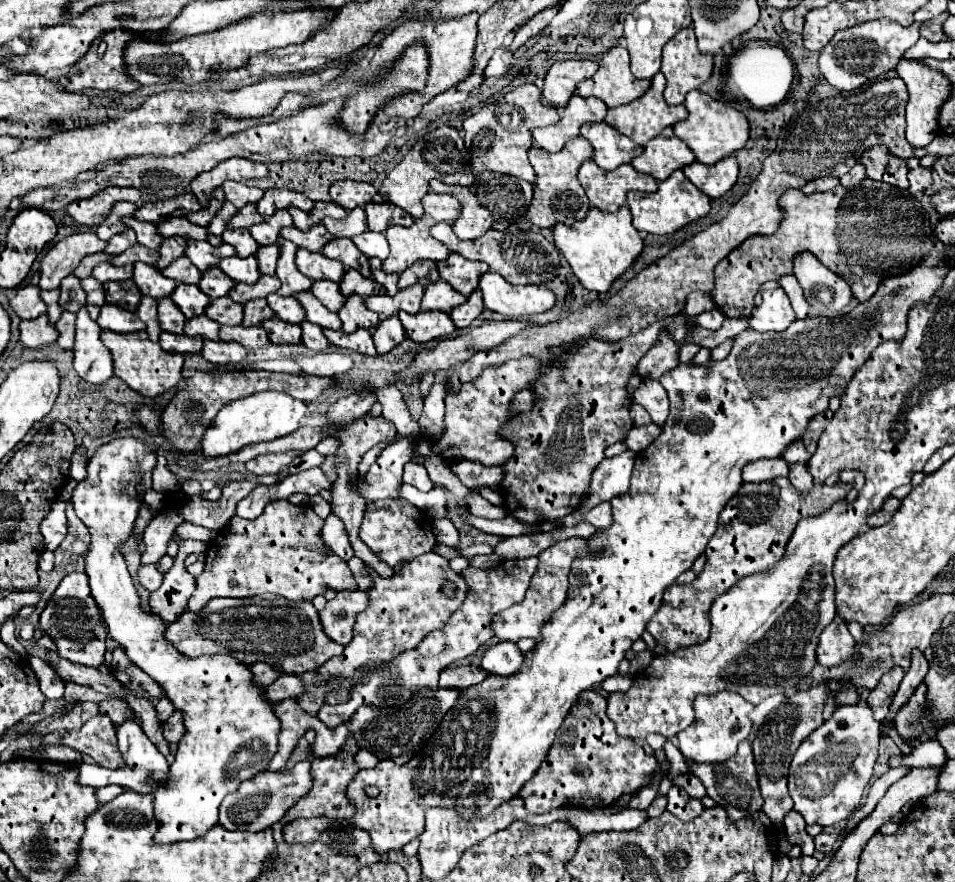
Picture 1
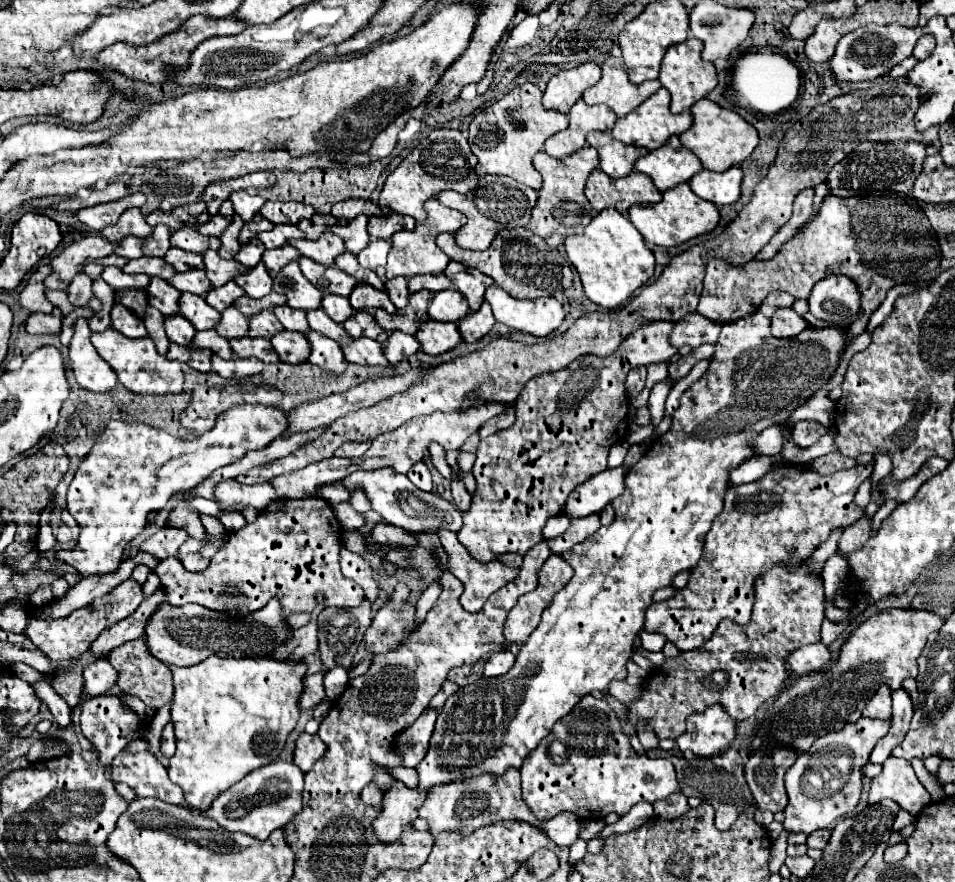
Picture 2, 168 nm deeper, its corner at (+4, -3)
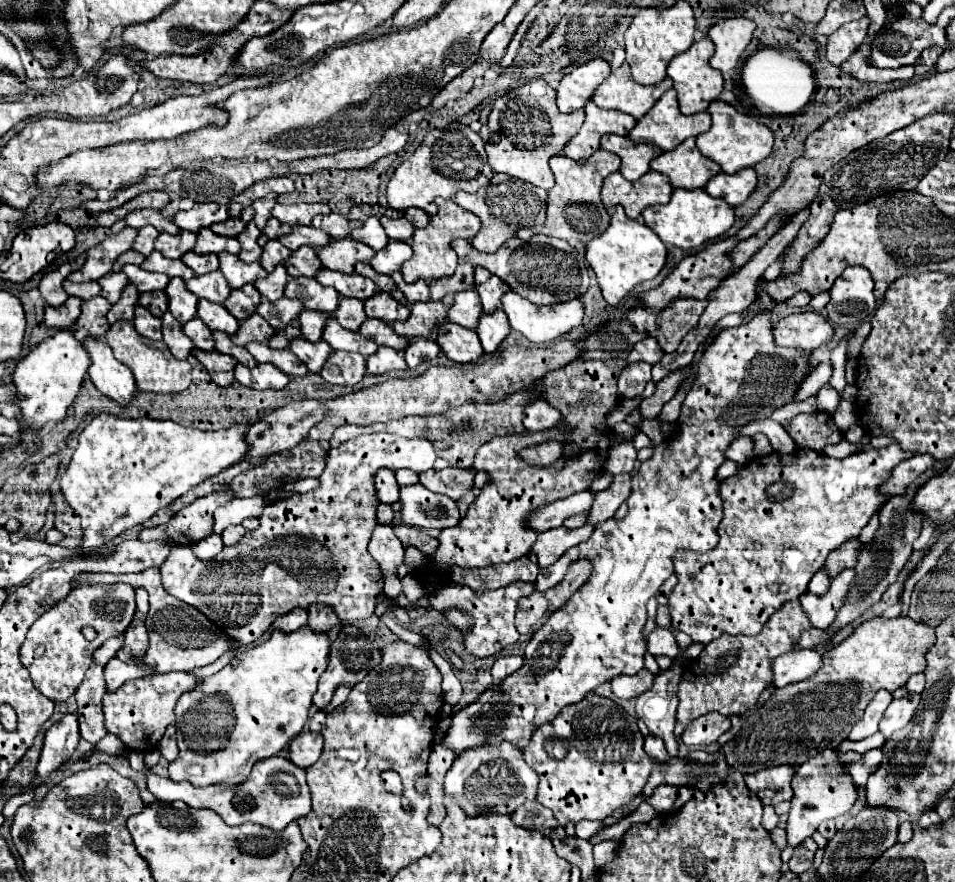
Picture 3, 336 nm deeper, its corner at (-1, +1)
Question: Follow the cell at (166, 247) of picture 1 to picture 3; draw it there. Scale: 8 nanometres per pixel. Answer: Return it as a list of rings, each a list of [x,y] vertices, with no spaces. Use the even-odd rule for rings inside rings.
[[[189,251],[181,259],[185,261],[187,267],[191,267],[195,271],[195,275],[205,275],[205,273],[211,273],[211,271],[217,271],[219,269],[219,259],[217,259],[215,253],[197,255],[197,253]]]

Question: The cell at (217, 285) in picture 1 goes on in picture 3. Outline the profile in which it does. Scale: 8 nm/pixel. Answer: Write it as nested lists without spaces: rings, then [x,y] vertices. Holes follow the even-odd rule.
[[[245,285],[245,287],[241,287],[241,289],[233,289],[231,293],[229,293],[229,299],[225,299],[225,309],[233,315],[233,317],[237,317],[237,319],[245,319],[245,317],[249,317],[253,311],[255,311],[255,307],[257,307],[257,303],[261,301],[261,295],[259,295],[259,291],[253,287],[253,285]]]

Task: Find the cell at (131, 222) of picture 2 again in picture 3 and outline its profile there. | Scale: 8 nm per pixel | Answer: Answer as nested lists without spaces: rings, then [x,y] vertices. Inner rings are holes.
[[[139,209],[139,211],[133,211],[131,215],[127,215],[123,219],[127,225],[131,225],[133,229],[141,229],[145,225],[153,225],[159,233],[179,233],[179,227],[173,225],[169,219],[165,219],[159,211],[155,209]]]

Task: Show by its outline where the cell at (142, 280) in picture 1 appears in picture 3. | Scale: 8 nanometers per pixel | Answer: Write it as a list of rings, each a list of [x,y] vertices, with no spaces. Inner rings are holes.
[[[173,277],[165,287],[165,293],[169,297],[169,313],[179,323],[187,323],[195,317],[195,307],[199,299],[191,291],[187,291],[185,281],[181,277]]]

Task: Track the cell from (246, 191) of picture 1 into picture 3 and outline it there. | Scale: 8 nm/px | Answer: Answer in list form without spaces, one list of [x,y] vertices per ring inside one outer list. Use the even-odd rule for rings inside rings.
[[[265,197],[265,199],[255,199],[253,201],[253,209],[255,209],[255,215],[253,215],[253,223],[263,229],[267,219],[271,217],[271,209],[275,205],[275,199],[273,197]]]

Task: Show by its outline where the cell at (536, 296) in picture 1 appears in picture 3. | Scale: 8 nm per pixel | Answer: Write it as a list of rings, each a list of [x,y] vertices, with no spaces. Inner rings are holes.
[[[507,291],[503,297],[501,297],[501,309],[505,311],[507,319],[509,319],[509,325],[525,335],[529,341],[533,343],[551,343],[553,339],[569,333],[573,327],[581,325],[581,319],[583,319],[583,303],[579,299],[571,299],[571,301],[565,301],[565,303],[555,303],[555,305],[533,305],[531,301],[527,301],[525,297],[513,293],[513,291]]]

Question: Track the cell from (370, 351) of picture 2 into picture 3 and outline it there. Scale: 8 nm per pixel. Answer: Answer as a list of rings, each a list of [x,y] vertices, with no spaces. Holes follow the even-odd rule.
[[[379,347],[377,355],[369,355],[367,357],[367,373],[371,375],[379,375],[379,373],[387,373],[393,369],[407,369],[405,359],[393,351],[391,347]]]

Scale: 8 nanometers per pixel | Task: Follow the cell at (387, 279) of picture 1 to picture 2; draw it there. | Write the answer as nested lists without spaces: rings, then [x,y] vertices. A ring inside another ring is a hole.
[[[400,277],[400,279],[388,279],[386,281],[386,291],[388,291],[388,297],[390,301],[398,307],[398,309],[404,309],[408,305],[408,279]]]

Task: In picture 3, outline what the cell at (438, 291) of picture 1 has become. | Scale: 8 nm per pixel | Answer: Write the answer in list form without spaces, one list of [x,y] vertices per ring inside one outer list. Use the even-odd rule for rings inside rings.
[[[461,291],[455,295],[453,307],[449,309],[447,319],[461,325],[461,327],[475,329],[481,315],[483,315],[483,309],[481,309],[481,301],[479,301],[477,291]]]

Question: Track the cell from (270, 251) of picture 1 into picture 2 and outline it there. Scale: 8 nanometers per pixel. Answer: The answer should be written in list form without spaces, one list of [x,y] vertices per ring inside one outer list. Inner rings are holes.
[[[280,247],[280,249],[272,249],[272,251],[266,251],[264,253],[264,265],[266,265],[266,269],[268,269],[268,273],[274,277],[274,275],[278,275],[280,271],[282,271],[282,267],[286,267],[288,263],[292,263],[292,261],[298,261],[302,255],[300,255],[300,251],[296,251],[294,247]]]

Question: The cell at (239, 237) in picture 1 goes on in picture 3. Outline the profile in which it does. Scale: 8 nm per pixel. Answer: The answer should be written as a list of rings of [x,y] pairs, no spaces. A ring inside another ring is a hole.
[[[269,239],[269,241],[265,243],[265,247],[263,247],[263,255],[261,255],[259,263],[261,263],[261,267],[269,273],[269,271],[273,271],[275,265],[283,263],[283,259],[285,259],[287,255],[291,255],[291,251],[289,251],[287,247],[283,247],[283,245],[281,245],[279,241],[275,241],[275,239]]]

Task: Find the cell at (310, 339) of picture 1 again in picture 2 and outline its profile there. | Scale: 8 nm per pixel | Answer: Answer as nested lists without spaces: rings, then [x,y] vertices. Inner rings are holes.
[[[316,331],[306,333],[310,345],[312,345],[312,355],[310,355],[310,363],[318,365],[322,371],[326,371],[328,375],[342,375],[348,367],[342,347],[340,343],[324,337],[324,335],[316,335]]]

